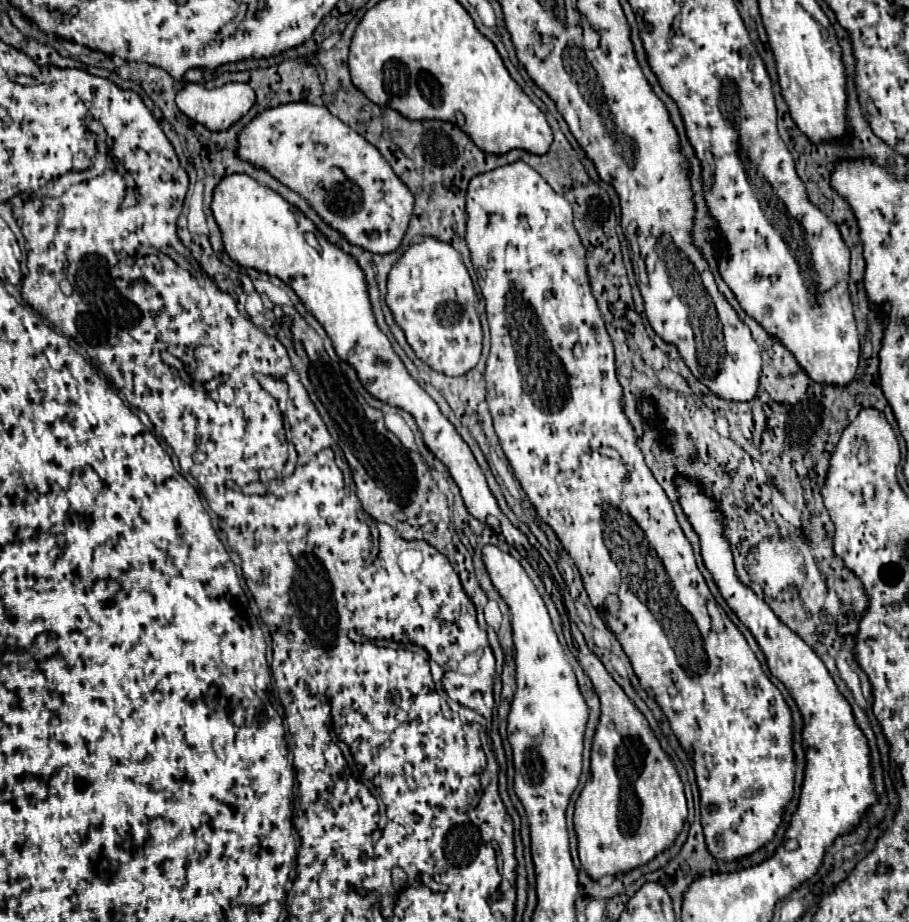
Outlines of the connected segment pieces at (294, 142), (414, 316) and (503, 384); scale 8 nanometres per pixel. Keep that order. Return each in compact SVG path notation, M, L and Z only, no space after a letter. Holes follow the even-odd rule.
M283 104L261 112L239 134L239 156L253 166L267 170L279 182L301 194L327 224L339 230L351 244L357 244L373 254L395 252L409 228L415 204L409 188L397 178L393 168L389 168L387 160L381 156L381 152L377 152L377 148L373 148L373 144L369 144L361 134L353 132L353 128L349 128L345 122L337 120L337 116L333 116L325 106Z
M425 238L419 244L413 244L401 260L391 268L389 280L387 280L387 306L391 308L395 322L401 326L401 330L407 336L409 346L421 358L425 364L429 364L433 370L447 374L447 376L463 376L481 358L481 322L477 314L477 296L471 282L471 276L461 260L461 254L451 246L435 238Z
M515 162L509 166L495 168L491 172L479 174L469 182L467 190L467 234L465 242L467 248L471 250L471 260L481 286L481 292L487 302L487 320L491 328L491 352L487 358L487 404L489 412L493 416L493 426L499 436L501 448L507 456L507 460L513 466L513 472L529 496L531 504L535 506L537 514L555 530L557 538L561 540L563 548L569 552L573 558L575 566L579 568L579 574L583 578L583 586L591 598L593 606L603 606L605 598L609 594L617 594L621 600L619 614L611 620L611 628L623 646L627 658L631 660L631 666L643 686L643 690L661 706L665 716L669 718L671 730L675 732L677 740L681 742L683 750L691 754L691 762L695 768L697 776L697 786L700 792L700 813L703 822L703 832L705 832L705 842L707 850L719 858L719 860L735 860L741 856L749 856L753 850L765 846L767 842L773 840L775 830L781 822L781 812L783 806L791 800L793 794L793 776L795 776L795 764L793 764L793 750L791 750L791 712L789 706L785 704L781 692L771 684L767 674L763 672L757 656L749 648L745 636L739 632L739 628L733 622L725 622L725 628L721 632L711 632L711 618L707 614L705 600L710 600L712 594L705 584L703 574L699 572L693 556L693 548L689 540L685 538L673 506L665 494L665 490L659 486L659 482L653 478L651 470L647 468L641 450L637 448L637 436L627 422L623 410L621 410L621 386L615 376L615 360L613 360L613 344L609 340L609 334L605 330L605 322L601 318L601 312L597 308L597 302L591 294L589 282L587 282L587 272L585 272L585 248L579 240L579 234L573 226L573 214L571 214L571 204L553 192L553 188L525 162ZM569 324L569 330L563 326ZM575 344L581 344L581 358L573 356Z

